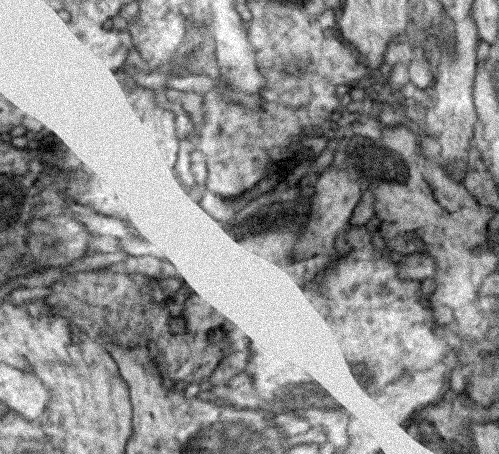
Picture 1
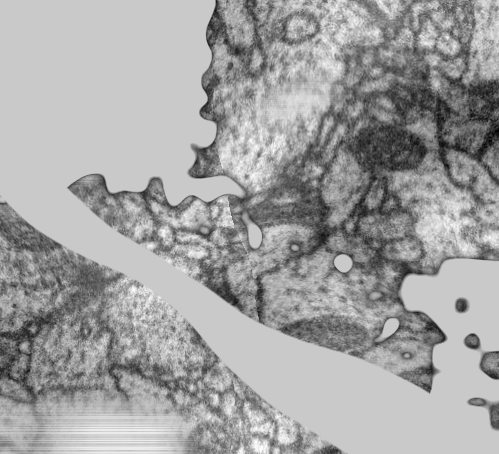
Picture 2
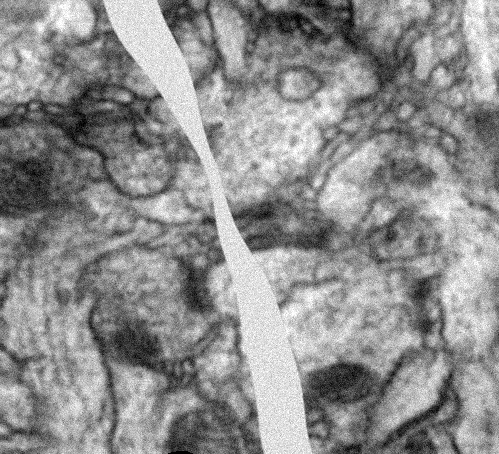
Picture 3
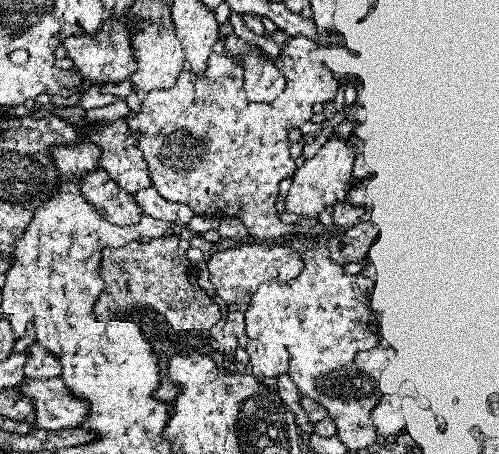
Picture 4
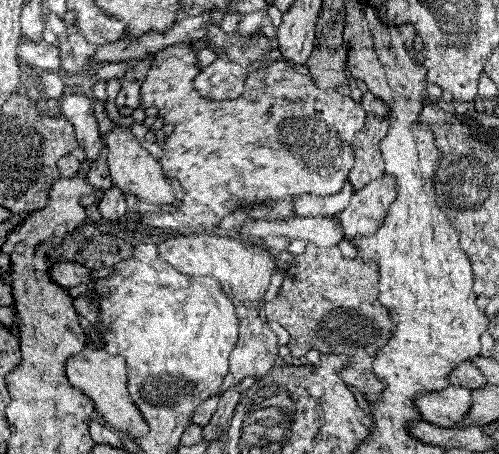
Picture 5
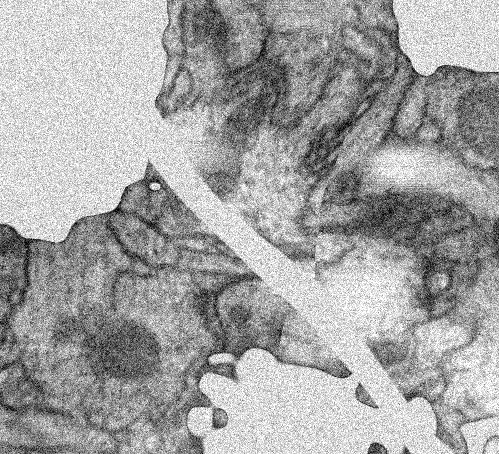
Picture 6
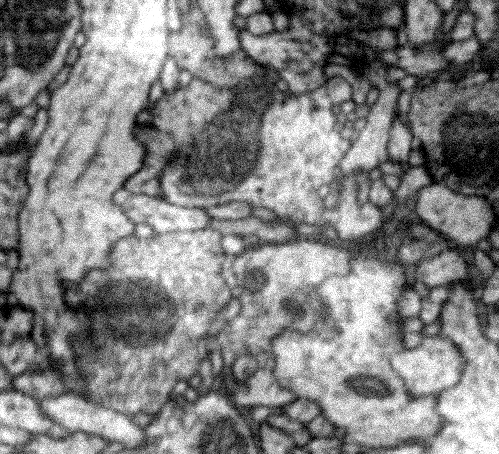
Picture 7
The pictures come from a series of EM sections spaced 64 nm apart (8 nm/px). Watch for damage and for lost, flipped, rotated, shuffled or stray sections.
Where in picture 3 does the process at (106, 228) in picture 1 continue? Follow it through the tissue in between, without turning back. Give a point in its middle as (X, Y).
(169, 208)

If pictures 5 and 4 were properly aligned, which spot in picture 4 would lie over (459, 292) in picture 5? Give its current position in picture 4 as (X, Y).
(22, 266)

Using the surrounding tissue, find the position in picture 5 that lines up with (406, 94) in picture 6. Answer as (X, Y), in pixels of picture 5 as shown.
(97, 123)

